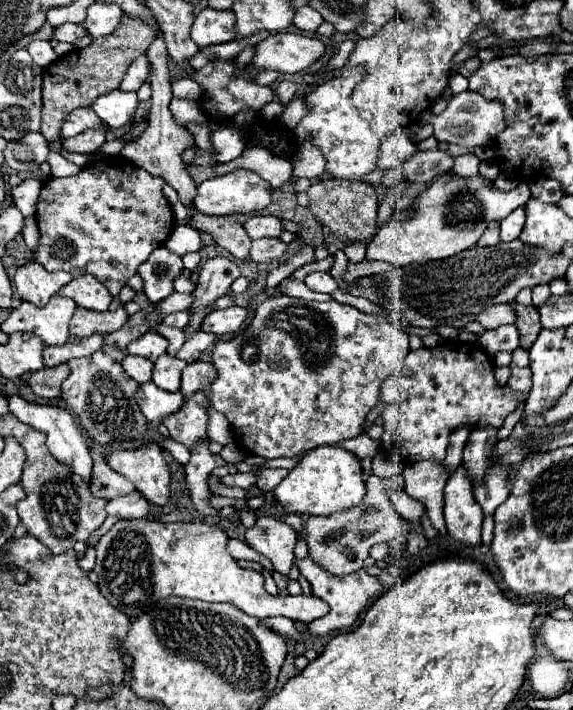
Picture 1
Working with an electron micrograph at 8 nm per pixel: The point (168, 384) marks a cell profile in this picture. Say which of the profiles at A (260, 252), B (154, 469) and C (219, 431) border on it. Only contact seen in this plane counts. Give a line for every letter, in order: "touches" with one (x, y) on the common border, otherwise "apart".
A: apart
B: apart
C: apart

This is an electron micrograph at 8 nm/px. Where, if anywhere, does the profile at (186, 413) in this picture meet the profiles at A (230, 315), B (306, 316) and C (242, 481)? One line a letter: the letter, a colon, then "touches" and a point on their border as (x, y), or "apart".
A: apart
B: touches (210, 399)
C: apart

